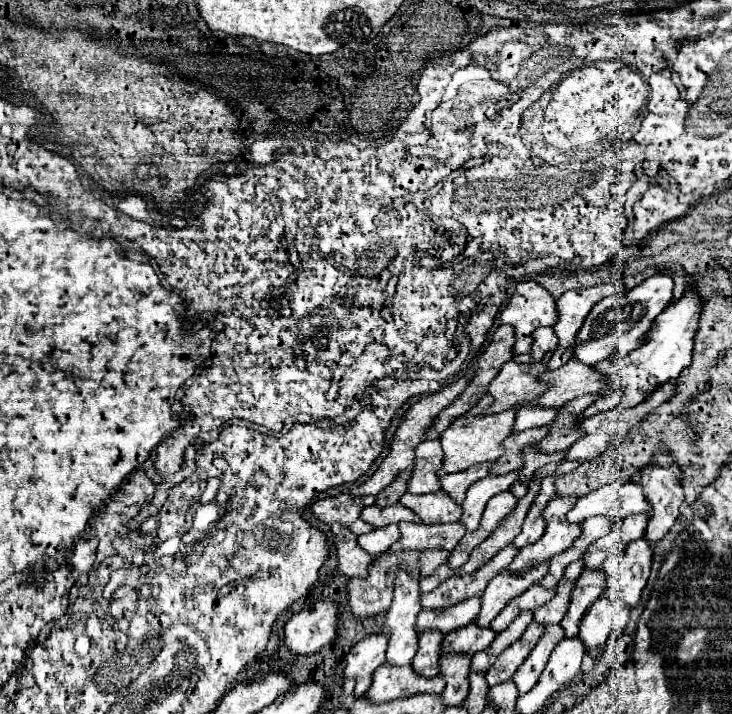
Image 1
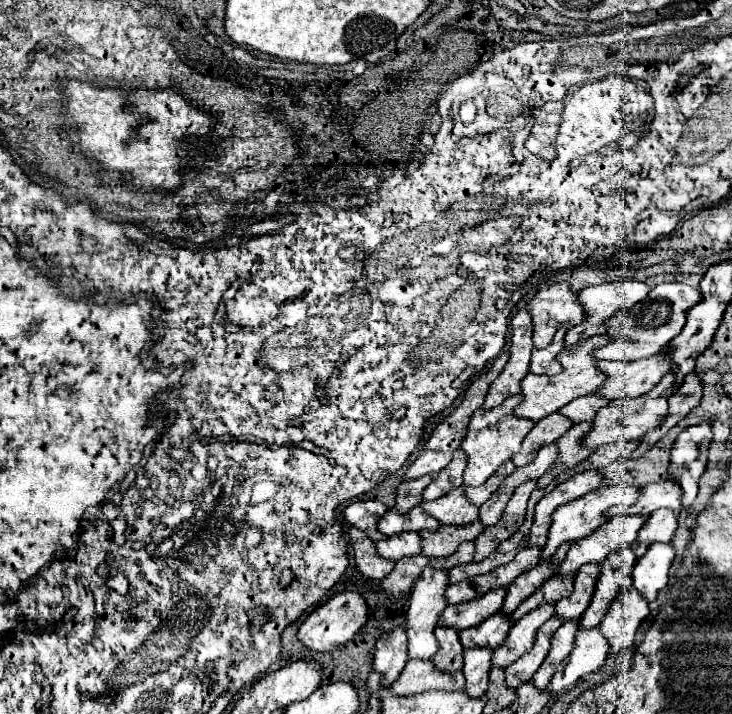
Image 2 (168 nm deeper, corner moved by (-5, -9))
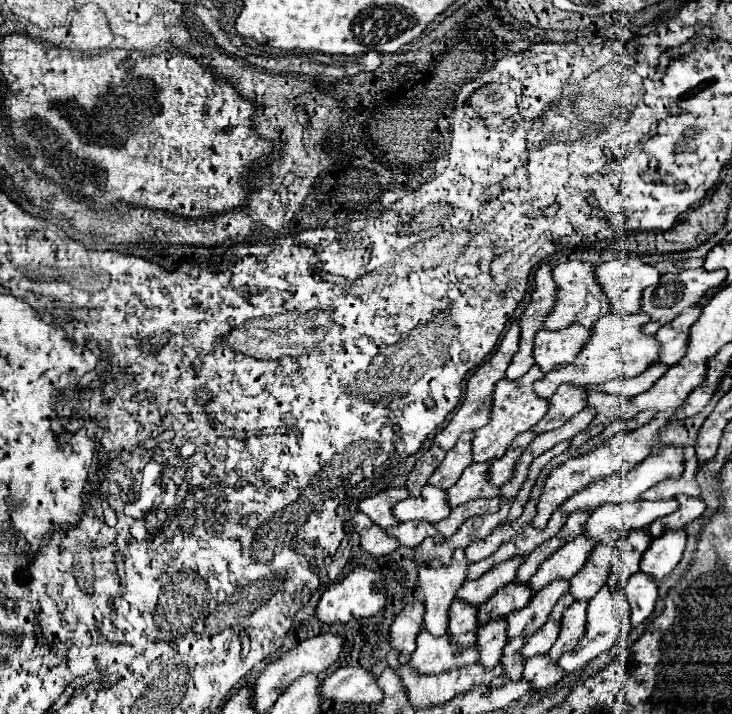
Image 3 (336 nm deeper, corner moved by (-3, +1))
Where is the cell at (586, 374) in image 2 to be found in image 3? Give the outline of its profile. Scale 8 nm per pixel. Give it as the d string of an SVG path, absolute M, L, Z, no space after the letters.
M606 314L602 316L594 328L590 330L590 338L584 348L578 352L572 364L548 372L542 380L534 382L534 392L540 398L550 398L558 386L572 384L572 386L588 386L600 384L614 378L632 378L642 374L656 358L658 358L658 342L654 336L644 336L640 332L642 324L646 324L646 314Z

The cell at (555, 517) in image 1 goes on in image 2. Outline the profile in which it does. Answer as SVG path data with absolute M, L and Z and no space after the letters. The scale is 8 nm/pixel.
M612 484L612 486L604 486L604 488L598 488L594 492L590 492L588 496L582 496L570 504L564 504L562 508L558 508L554 514L552 514L552 526L548 530L548 542L544 546L544 554L542 554L542 560L548 560L556 548L564 542L574 542L574 540L580 540L588 534L592 534L596 528L600 528L602 524L606 524L606 516L604 512L612 506L618 506L618 504L624 504L624 506L632 506L636 502L636 488L634 486L626 486L626 484Z

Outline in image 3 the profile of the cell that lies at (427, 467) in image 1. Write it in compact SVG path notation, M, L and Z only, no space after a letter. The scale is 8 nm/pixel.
M466 432L466 434L462 434L458 438L456 446L446 454L446 458L442 460L442 464L438 466L438 470L430 476L428 484L430 486L438 486L442 490L454 486L458 482L458 478L462 476L464 468L472 464L470 446L472 446L472 434Z

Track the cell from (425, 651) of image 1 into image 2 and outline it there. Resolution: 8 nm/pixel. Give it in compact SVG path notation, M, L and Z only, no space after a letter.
M438 626L436 628L436 638L440 642L440 650L434 656L436 668L440 668L442 672L458 672L458 670L462 670L464 662L462 662L462 644L460 644L458 632L454 628Z

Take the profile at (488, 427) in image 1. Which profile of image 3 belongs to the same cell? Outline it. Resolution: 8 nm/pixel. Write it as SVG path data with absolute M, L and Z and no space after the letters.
M532 366L526 376L522 376L518 382L506 382L500 380L498 386L494 388L494 400L492 400L492 412L490 412L490 422L484 428L474 430L472 438L472 460L474 462L490 462L500 458L508 444L522 432L530 430L536 422L542 420L542 416L548 412L548 402L538 398L534 394L534 380L542 378L542 370L538 366Z

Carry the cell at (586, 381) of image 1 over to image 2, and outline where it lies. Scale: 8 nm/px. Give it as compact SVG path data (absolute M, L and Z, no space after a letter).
M668 346L656 352L652 358L636 362L606 362L600 360L598 368L606 374L606 384L596 392L606 398L622 398L628 390L628 396L640 396L650 392L664 374L668 374Z

